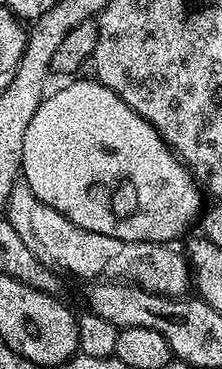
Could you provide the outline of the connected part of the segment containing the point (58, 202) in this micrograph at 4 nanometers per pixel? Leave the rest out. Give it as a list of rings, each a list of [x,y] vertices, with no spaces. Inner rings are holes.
[[[73,80],[70,86],[65,86],[62,90],[57,90],[48,95],[42,102],[39,112],[27,124],[27,136],[23,136],[23,160],[21,161],[21,174],[23,180],[51,208],[63,212],[67,220],[79,224],[79,228],[87,228],[87,232],[103,232],[103,236],[115,236],[119,240],[143,240],[144,242],[164,242],[166,244],[176,243],[176,238],[188,228],[189,225],[198,221],[202,213],[201,194],[202,187],[190,172],[189,167],[169,149],[168,144],[161,139],[161,133],[143,116],[139,116],[127,105],[111,88],[107,88],[103,83],[96,80]]]

